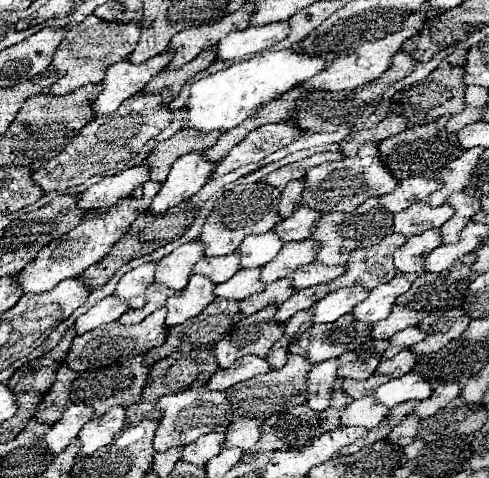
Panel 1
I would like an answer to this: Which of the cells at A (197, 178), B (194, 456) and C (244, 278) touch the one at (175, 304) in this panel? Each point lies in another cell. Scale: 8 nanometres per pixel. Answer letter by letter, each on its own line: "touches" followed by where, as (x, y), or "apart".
A: apart
B: apart
C: touches (214, 291)

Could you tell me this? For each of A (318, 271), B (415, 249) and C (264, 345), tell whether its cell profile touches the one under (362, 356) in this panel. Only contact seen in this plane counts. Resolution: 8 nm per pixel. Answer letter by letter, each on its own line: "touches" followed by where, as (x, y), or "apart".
A: apart
B: apart
C: apart

